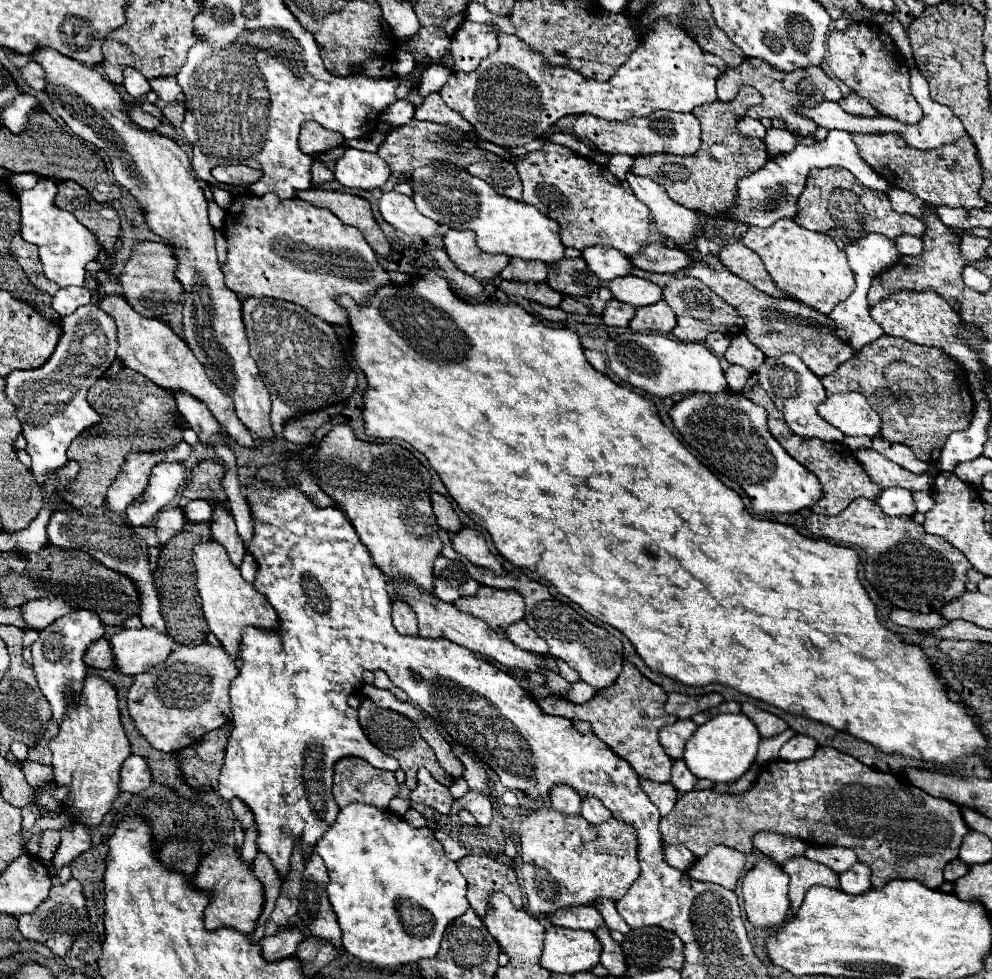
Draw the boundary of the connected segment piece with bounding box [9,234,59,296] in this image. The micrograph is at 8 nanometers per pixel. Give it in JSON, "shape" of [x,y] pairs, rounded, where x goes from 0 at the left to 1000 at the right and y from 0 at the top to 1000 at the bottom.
{"shape":[[[19,239],[11,245],[11,251],[9,251],[9,259],[13,261],[13,266],[23,274],[23,278],[27,280],[27,284],[31,286],[31,290],[47,300],[55,300],[59,296],[57,290],[53,290],[51,286],[45,284],[43,276],[41,276],[41,266],[39,266],[39,259],[37,259],[37,253],[29,247],[25,247]]]}

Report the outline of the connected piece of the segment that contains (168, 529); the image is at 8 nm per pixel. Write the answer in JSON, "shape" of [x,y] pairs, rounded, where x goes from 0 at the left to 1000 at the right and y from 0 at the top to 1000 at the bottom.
{"shape":[[[172,519],[172,521],[160,523],[158,533],[156,533],[158,552],[162,556],[168,556],[186,537],[186,533],[189,533],[189,529],[186,529],[186,525],[180,519]]]}

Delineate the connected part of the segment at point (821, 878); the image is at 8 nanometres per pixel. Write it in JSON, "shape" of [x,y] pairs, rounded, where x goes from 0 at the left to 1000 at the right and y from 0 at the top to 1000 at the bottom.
{"shape":[[[805,874],[803,878],[795,878],[795,883],[791,883],[789,887],[797,897],[797,901],[795,901],[795,919],[797,919],[797,932],[799,934],[805,930],[811,911],[820,903],[846,907],[846,895],[838,887],[832,887],[830,883],[824,883],[816,876],[811,876],[811,874]]]}

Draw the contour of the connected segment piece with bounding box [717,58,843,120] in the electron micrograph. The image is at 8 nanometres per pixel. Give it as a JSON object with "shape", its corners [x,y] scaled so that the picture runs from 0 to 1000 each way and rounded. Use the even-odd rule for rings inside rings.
{"shape":[[[753,59],[749,65],[741,67],[741,69],[733,69],[725,80],[723,80],[723,98],[727,104],[735,104],[741,100],[743,92],[749,86],[757,86],[759,90],[763,90],[763,94],[769,98],[769,104],[763,108],[757,108],[753,118],[755,121],[787,121],[787,114],[797,114],[797,112],[814,112],[820,110],[822,106],[830,104],[830,102],[838,102],[838,104],[846,104],[848,102],[848,92],[842,86],[842,82],[838,82],[826,67],[816,67],[816,69],[803,69],[799,74],[787,74],[783,69],[779,69],[777,65],[773,65],[767,59]]]}

